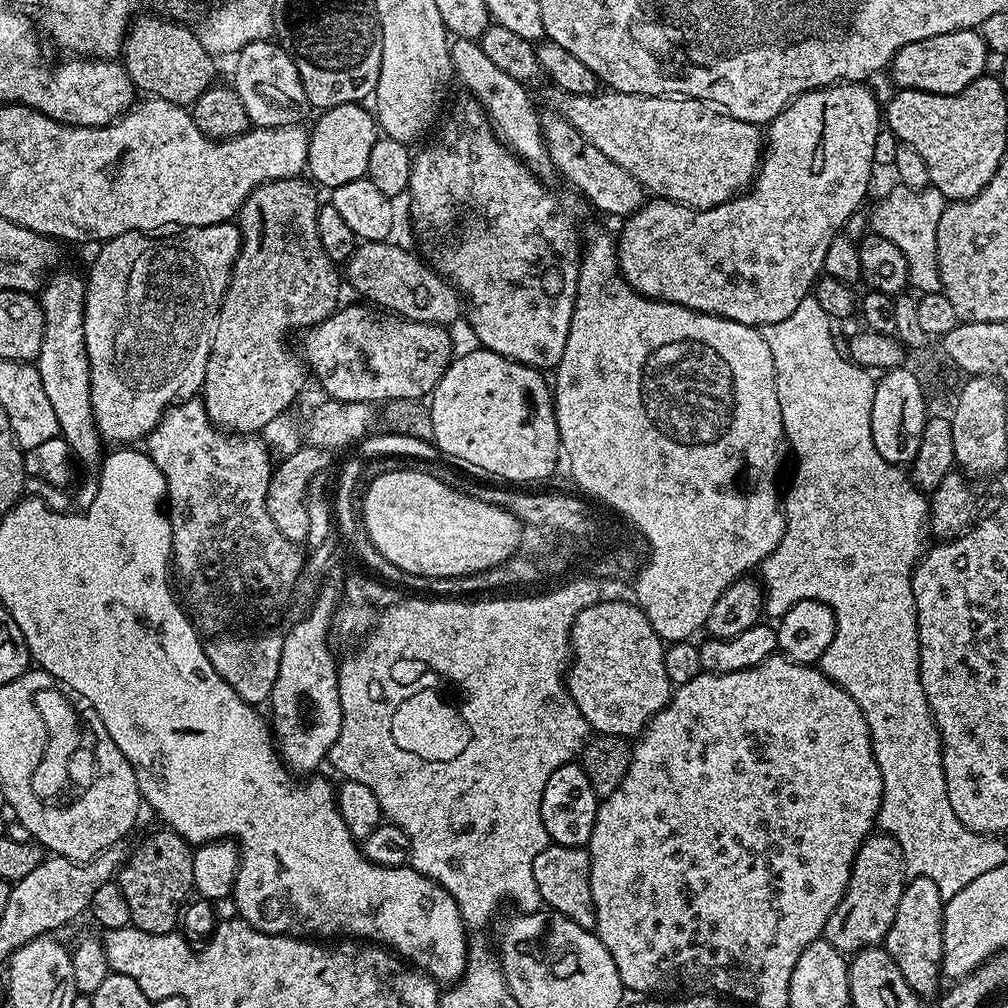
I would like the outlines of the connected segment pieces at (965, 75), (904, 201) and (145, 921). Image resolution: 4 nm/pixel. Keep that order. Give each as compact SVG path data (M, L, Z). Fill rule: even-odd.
M963 28L950 34L931 36L922 42L910 42L910 46L902 46L902 50L898 50L892 60L890 75L897 89L917 88L939 96L953 96L985 75L987 68L984 67L987 66L988 59L990 53L979 31Z
M895 186L876 204L876 209L870 212L870 228L875 235L886 238L902 250L902 258L906 258L908 267L908 283L917 293L940 291L940 271L938 270L938 218L942 218L946 207L944 195L931 186L926 188L906 188Z
M163 830L148 836L120 867L118 883L126 902L130 906L132 924L150 934L176 932L180 923L180 910L193 895L194 862L193 845L180 837L177 832Z

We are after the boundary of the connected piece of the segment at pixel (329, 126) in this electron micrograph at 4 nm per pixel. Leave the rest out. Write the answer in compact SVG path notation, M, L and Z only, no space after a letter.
M358 103L325 108L317 115L320 117L316 125L311 125L306 172L321 189L331 190L367 177L370 149L378 139L378 125L375 115L364 107L363 103Z

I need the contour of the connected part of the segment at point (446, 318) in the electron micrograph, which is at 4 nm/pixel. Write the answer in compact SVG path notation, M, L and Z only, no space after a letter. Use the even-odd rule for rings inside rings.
M366 240L357 243L354 254L346 262L346 284L360 297L389 313L405 320L417 320L423 324L452 326L462 316L462 297L439 272L419 255L388 240Z

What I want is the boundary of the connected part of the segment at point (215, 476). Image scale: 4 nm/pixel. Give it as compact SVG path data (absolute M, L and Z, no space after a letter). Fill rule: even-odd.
M200 398L181 400L179 404L173 404L165 412L164 417L158 422L158 426L146 438L146 451L149 458L162 470L166 478L166 511L168 521L172 527L172 558L171 567L174 569L174 576L182 583L188 584L188 600L192 603L191 611L197 617L201 616L206 623L212 624L215 620L223 618L227 612L232 612L235 608L245 608L248 612L272 612L275 608L280 608L292 594L297 591L297 581L300 579L301 572L306 563L306 552L299 543L287 540L282 531L274 524L270 513L266 508L267 487L274 469L274 456L263 439L256 434L229 434L225 429L216 427L212 419L208 417L208 412L204 409L204 401Z

